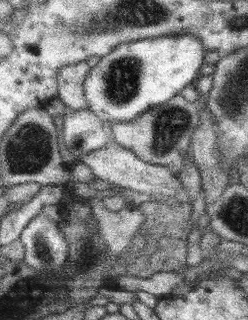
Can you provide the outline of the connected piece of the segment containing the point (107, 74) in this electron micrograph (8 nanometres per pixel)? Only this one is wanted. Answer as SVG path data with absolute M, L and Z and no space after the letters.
M192 34L159 35L123 43L114 48L107 56L90 70L84 82L84 93L93 111L104 123L129 122L138 114L151 107L162 105L181 93L187 84L194 84L200 76L200 68L205 62L206 48L201 39Z

